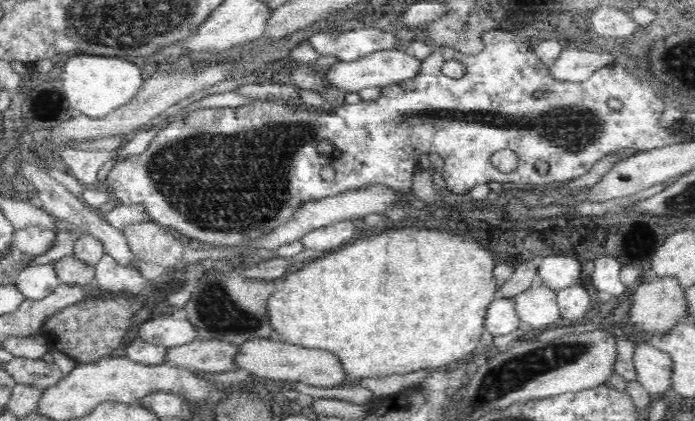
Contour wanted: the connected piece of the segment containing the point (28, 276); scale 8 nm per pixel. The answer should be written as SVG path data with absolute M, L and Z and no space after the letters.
M52 262L29 264L15 276L18 290L30 300L40 300L48 296L57 286L63 283L58 278Z

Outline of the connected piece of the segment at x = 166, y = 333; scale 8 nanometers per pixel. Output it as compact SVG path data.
M185 307L171 315L150 319L139 328L142 340L172 348L188 344L197 338L197 328L187 319Z

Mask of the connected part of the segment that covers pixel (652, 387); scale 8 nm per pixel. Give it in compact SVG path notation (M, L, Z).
M650 342L638 344L634 363L637 379L653 396L661 397L673 387L674 359L668 352L652 346Z

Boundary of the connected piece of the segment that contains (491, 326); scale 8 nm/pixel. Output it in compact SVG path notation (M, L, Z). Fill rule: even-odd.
M513 297L495 298L486 315L485 329L494 337L502 336L519 328L520 321Z

